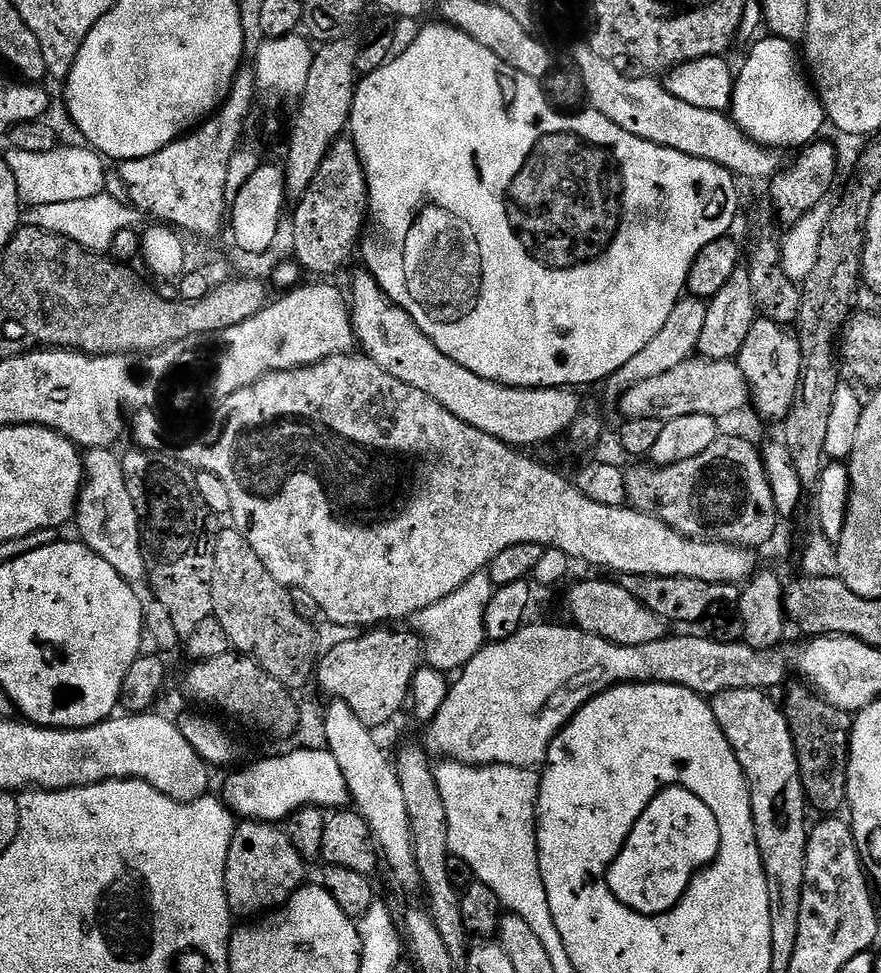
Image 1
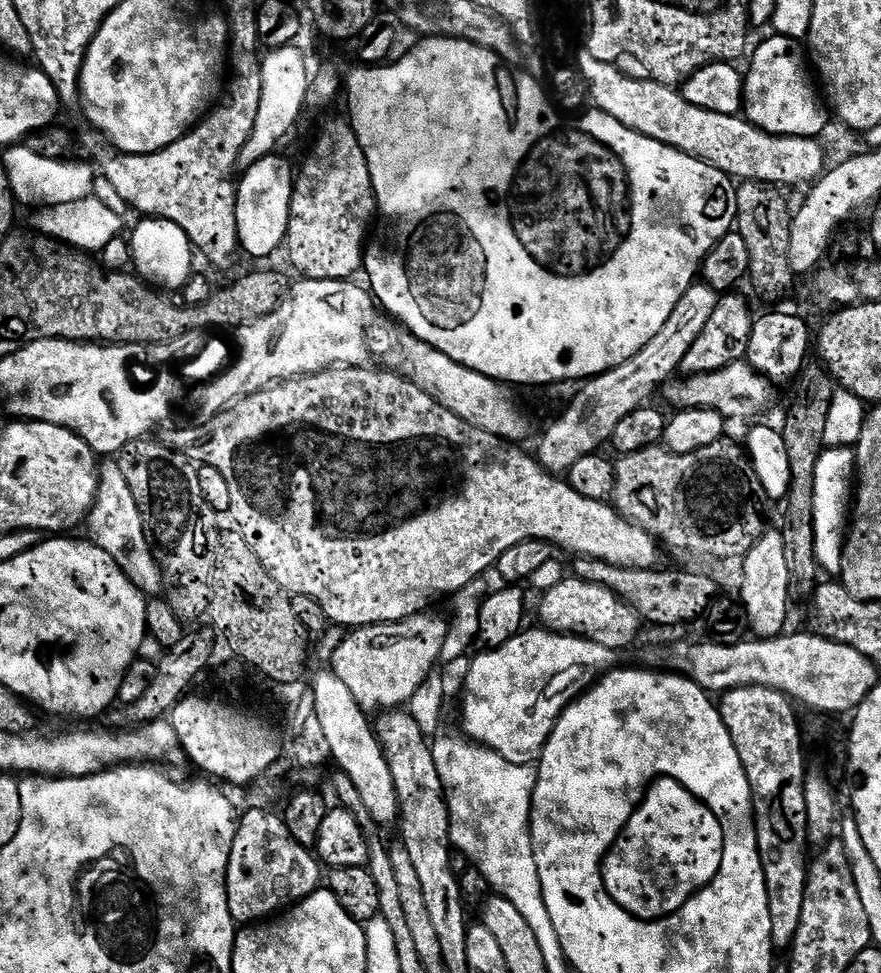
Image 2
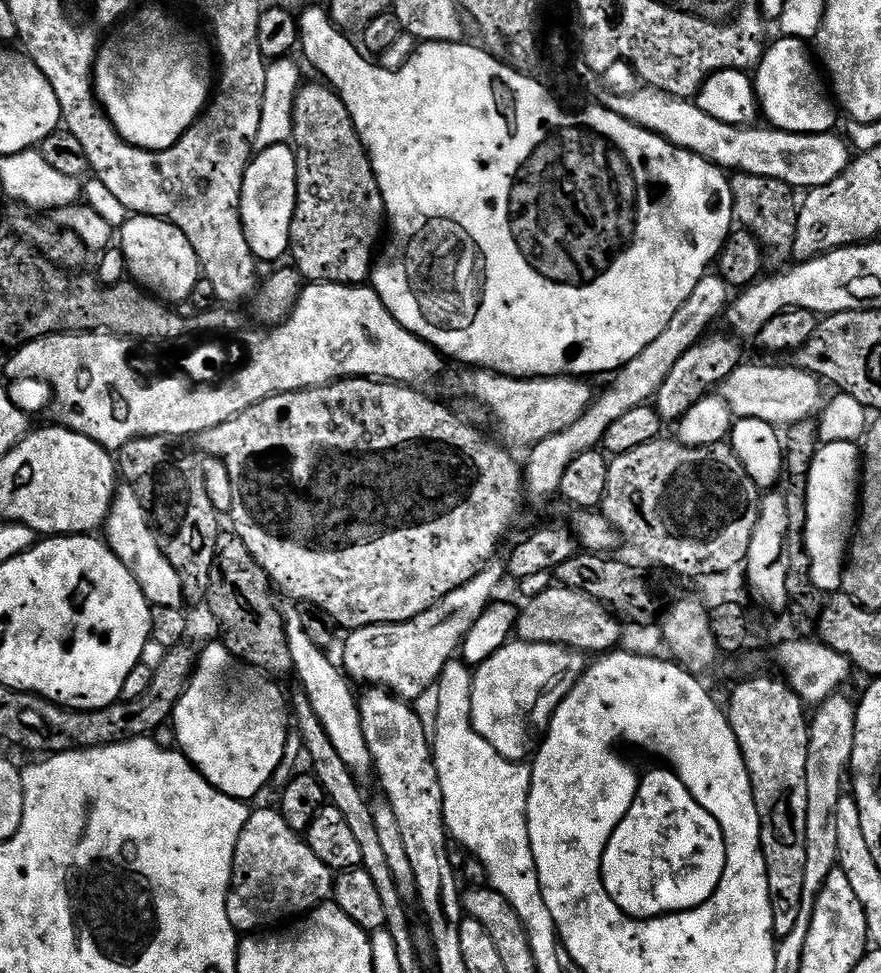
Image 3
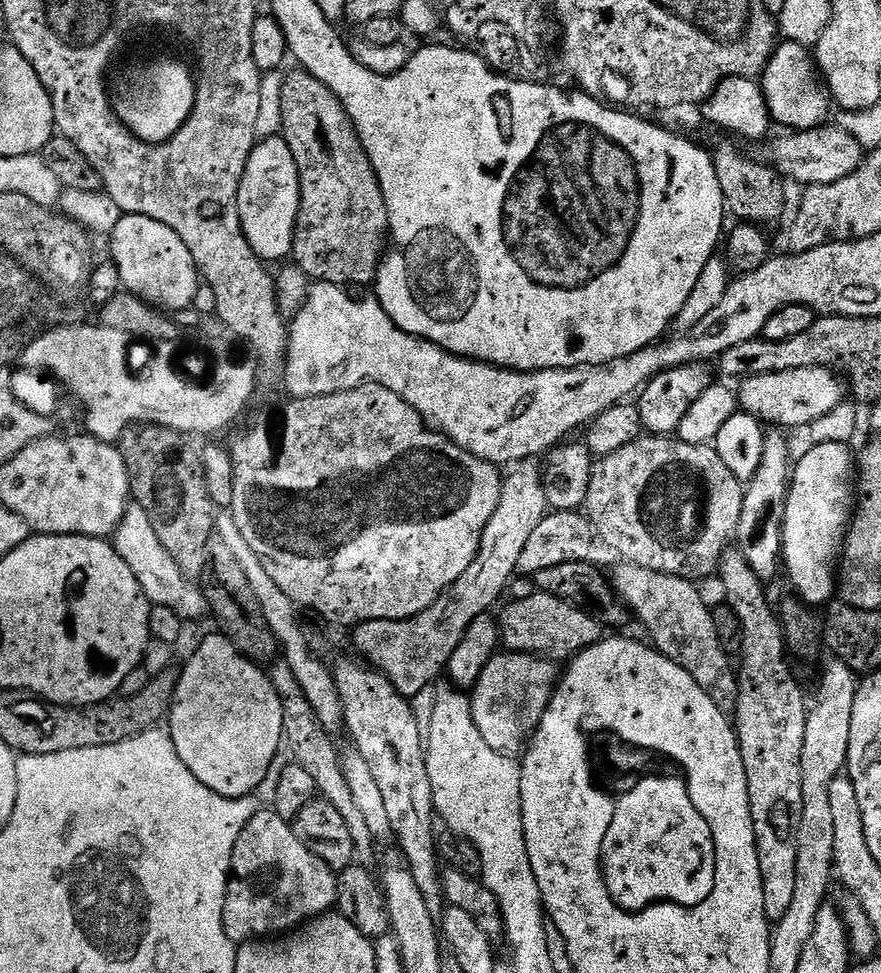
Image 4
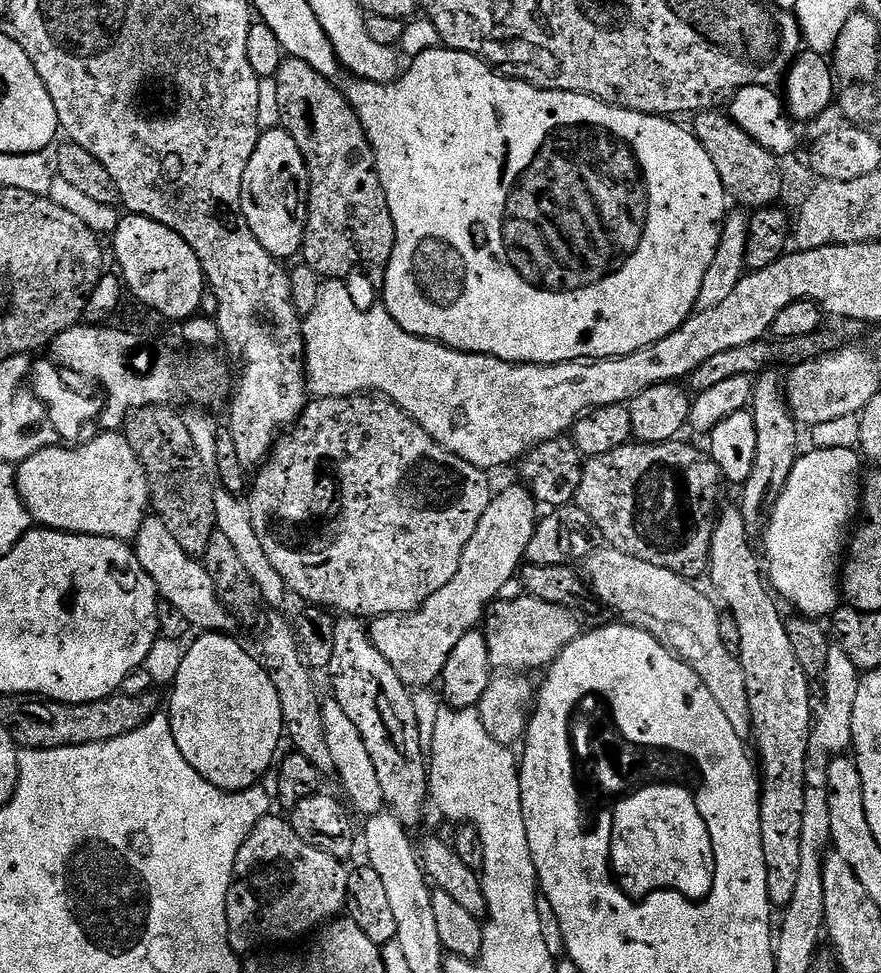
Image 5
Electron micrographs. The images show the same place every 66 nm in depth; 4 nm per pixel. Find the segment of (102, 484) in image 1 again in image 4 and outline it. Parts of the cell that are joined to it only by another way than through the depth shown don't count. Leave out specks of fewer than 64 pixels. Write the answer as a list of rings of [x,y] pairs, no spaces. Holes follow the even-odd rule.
[[[139,506],[129,507],[128,513],[122,518],[122,522],[116,527],[114,533],[114,547],[120,557],[134,570],[140,584],[144,588],[144,595],[153,605],[161,604],[169,607],[184,622],[200,620],[210,612],[210,605],[203,587],[193,582],[186,575],[179,562],[172,557],[170,550],[158,538],[154,530],[154,522],[145,508]]]

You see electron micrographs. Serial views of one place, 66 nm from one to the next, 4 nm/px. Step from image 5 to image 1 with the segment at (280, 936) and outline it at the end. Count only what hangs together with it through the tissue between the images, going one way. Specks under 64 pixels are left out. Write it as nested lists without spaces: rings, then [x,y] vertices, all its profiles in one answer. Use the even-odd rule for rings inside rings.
[[[260,820],[237,823],[232,833],[230,854],[226,854],[224,889],[228,909],[236,918],[260,918],[277,908],[283,908],[290,897],[304,887],[304,869],[305,860],[299,856],[293,837],[283,827]]]

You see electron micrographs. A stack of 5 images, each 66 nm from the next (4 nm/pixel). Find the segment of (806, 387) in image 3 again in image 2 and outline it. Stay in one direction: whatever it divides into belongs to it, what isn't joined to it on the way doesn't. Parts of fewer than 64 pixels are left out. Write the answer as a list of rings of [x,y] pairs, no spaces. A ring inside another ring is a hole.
[[[741,362],[739,364],[731,364],[730,366],[726,366],[722,370],[716,370],[711,372],[710,374],[698,374],[697,376],[684,376],[683,378],[673,379],[671,382],[664,385],[662,389],[662,397],[664,396],[664,400],[666,403],[672,407],[672,410],[683,410],[686,408],[712,408],[717,412],[719,416],[724,417],[725,421],[732,422],[732,420],[748,420],[751,421],[753,418],[751,416],[756,416],[759,412],[764,412],[768,407],[772,404],[772,391],[774,391],[773,385],[769,383],[769,381],[765,380],[763,376],[759,376],[757,372],[753,370],[751,366],[749,366],[746,362]]]

